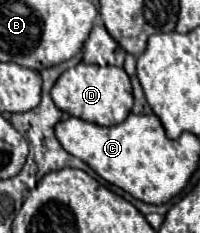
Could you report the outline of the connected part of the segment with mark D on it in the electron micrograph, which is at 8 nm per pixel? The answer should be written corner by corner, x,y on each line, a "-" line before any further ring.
78,63
76,67
64,71
52,87
52,101
56,107
72,117
96,125
118,125
122,123
132,109
132,85
130,77
120,67
98,67
88,63

